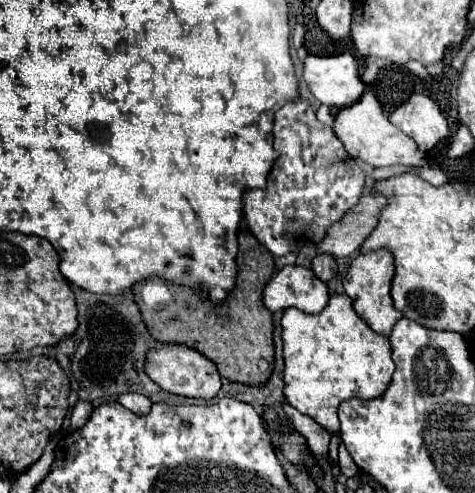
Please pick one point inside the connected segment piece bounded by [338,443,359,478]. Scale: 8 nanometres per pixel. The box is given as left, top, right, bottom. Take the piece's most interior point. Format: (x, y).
(347, 466)

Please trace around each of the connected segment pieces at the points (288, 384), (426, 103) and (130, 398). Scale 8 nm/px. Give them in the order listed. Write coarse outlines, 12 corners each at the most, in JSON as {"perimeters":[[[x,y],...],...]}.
{"perimeters":[[[347,294],[281,318],[285,398],[339,436],[337,408],[389,388],[387,334]],[[411,94],[389,120],[421,152],[449,136],[439,104]],[[121,394],[119,404],[135,414],[147,414],[151,400],[143,394]]]}

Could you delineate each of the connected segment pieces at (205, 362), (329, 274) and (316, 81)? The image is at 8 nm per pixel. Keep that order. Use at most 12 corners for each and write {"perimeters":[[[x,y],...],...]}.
{"perimeters":[[[161,344],[147,374],[163,390],[211,400],[217,366],[187,346]],[[329,254],[313,258],[311,270],[323,282],[337,274],[337,260]],[[349,52],[309,54],[303,80],[321,104],[351,106],[365,92]]]}

